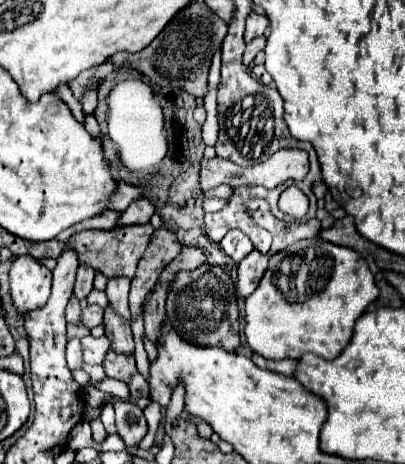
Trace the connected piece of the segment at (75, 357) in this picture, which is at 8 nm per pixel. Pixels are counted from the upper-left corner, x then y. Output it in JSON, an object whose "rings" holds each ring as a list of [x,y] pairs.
{"rings":[[[69,339],[69,343],[67,343],[67,365],[69,365],[69,369],[71,369],[71,371],[81,369],[81,365],[83,365],[79,339]]]}

